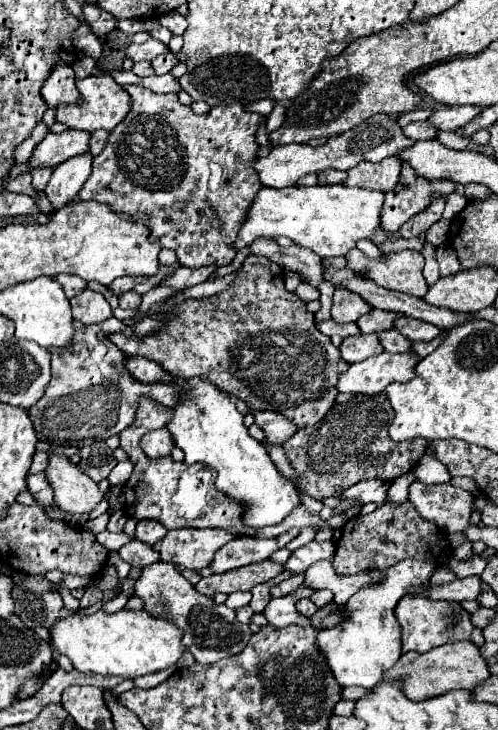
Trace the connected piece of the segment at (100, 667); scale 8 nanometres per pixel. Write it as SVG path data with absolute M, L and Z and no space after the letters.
M146 609L140 611L96 611L92 615L70 613L50 629L52 647L70 657L74 669L84 673L100 675L118 675L118 677L142 677L148 673L162 671L170 665L176 665L182 653L182 633L172 621L150 615Z

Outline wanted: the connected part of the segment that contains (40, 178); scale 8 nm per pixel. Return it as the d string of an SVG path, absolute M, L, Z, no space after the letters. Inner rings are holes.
M34 167L30 173L32 173L32 185L42 191L52 175L52 169L50 167Z

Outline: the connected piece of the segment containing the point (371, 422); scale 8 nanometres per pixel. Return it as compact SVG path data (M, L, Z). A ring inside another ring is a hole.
M386 393L380 395L356 395L346 403L332 405L332 411L320 419L320 423L312 427L298 429L292 439L282 443L286 457L298 473L298 487L314 499L332 497L342 493L350 485L366 479L382 479L394 481L396 477L408 473L416 467L418 459L424 455L428 441L412 439L412 441L392 441L388 435L388 427L392 423L394 411ZM368 455L382 455L384 463L378 467L360 467Z

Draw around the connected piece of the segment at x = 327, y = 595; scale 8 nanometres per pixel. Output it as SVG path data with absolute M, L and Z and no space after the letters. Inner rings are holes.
M328 589L315 590L310 596L310 600L321 608L333 600L333 593Z

